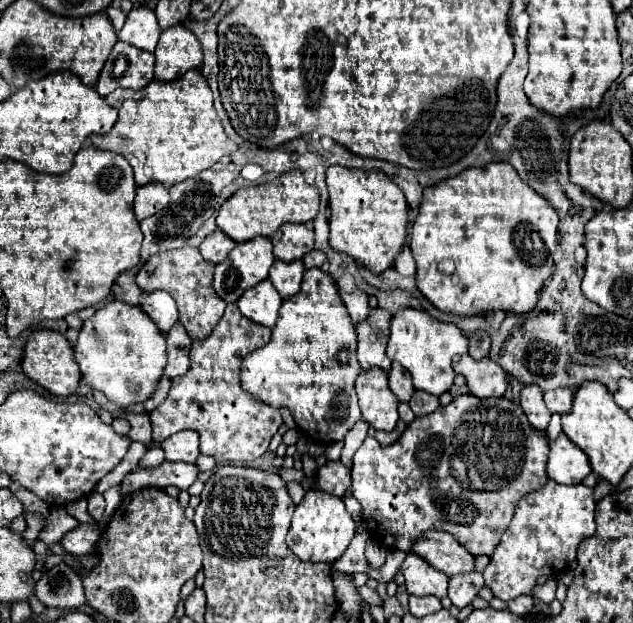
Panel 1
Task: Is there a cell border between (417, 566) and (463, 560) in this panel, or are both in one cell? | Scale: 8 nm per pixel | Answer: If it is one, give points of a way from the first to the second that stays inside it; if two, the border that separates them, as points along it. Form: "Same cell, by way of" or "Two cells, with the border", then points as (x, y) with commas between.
Two cells, with the border (412, 552), (422, 556), (428, 564), (441, 570), (449, 577)

